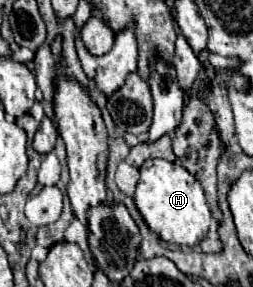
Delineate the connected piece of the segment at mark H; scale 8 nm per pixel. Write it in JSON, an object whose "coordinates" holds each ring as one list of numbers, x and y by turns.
{"coordinates":[[149,159,141,165,139,171,141,177,133,199,149,229,155,231,165,243,179,247,195,247,213,223,213,215,199,181,179,161,171,163,165,159]]}

